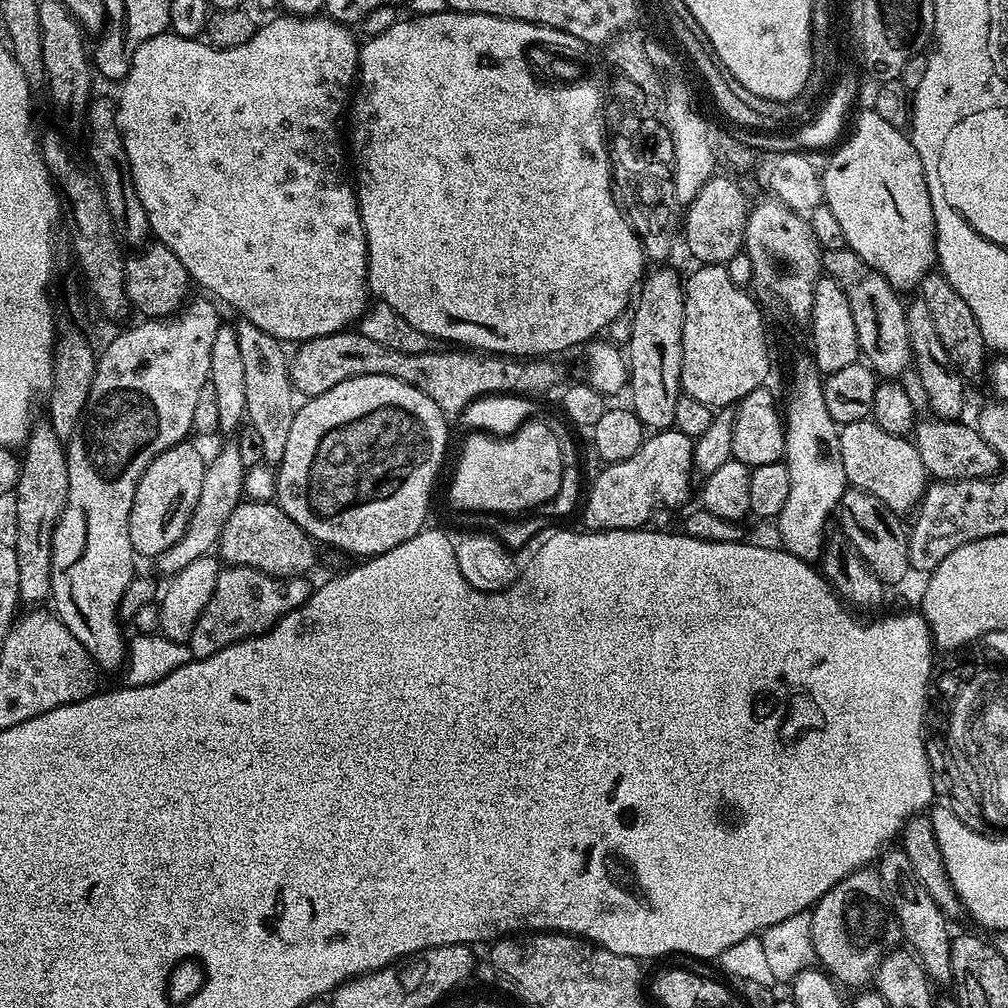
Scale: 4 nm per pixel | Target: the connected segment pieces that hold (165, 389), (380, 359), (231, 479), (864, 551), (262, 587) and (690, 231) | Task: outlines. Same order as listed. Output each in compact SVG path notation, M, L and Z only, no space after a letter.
M208 299L209 301L194 300L183 311L171 318L148 318L140 322L144 324L136 324L133 328L118 333L105 346L104 352L102 348L96 362L94 382L90 386L90 398L84 407L84 418L80 421L80 427L77 428L75 436L71 437L66 444L68 453L68 493L66 494L66 506L62 510L60 520L56 523L56 529L52 531L52 594L50 604L56 615L66 626L66 630L70 630L70 634L74 634L74 638L78 638L78 642L82 642L82 646L90 654L93 664L101 673L119 673L123 669L126 659L126 636L120 633L120 627L122 627L120 603L122 602L122 594L126 594L126 586L130 586L132 577L137 575L138 572L138 568L136 568L138 560L133 553L132 543L130 542L130 506L134 506L134 490L138 486L146 466L150 466L153 458L166 450L170 450L170 446L181 443L187 437L184 435L189 435L192 432L194 405L198 402L198 394L202 390L202 386L209 384L210 352L213 349L215 332L222 325L222 319L216 313L215 306L217 307L217 305L211 299Z
M345 330L326 334L318 338L310 338L299 345L300 348L290 356L288 369L292 375L292 386L301 397L307 398L326 394L338 382L346 382L350 378L362 378L363 376L389 376L398 378L426 394L434 406L443 410L445 417L459 417L465 408L480 397L494 396L497 394L523 394L525 397L535 397L535 392L548 392L560 379L564 372L552 358L513 358L499 354L477 354L472 350L452 350L456 352L439 352L433 350L422 354L402 354L399 350L390 350L387 346L381 346L379 342L373 342L366 338L359 330Z
M234 440L228 441L213 459L212 457L209 459L202 474L202 491L198 493L198 506L194 506L194 514L190 514L190 522L182 538L178 538L178 542L174 542L170 550L155 557L156 568L160 572L165 572L165 577L171 578L177 572L186 570L186 566L190 566L194 558L209 555L217 547L226 519L230 518L230 514L243 499L246 472L247 469L242 466L242 456Z
M847 487L844 489L838 509L838 520L840 516L839 531L858 550L862 562L874 570L882 583L886 586L896 584L904 575L909 575L910 565L908 563L908 528L897 513L892 512L886 502L874 498L874 494L866 494L861 488Z
M237 564L221 567L214 594L210 594L210 602L206 602L206 610L202 610L194 634L186 641L193 657L201 660L210 654L218 654L218 650L234 642L260 636L274 627L283 616L307 604L314 588L306 581L304 576L271 576L262 570Z
M717 174L711 176L698 190L698 194L686 205L682 216L682 244L688 247L688 252L694 259L700 260L701 265L727 265L734 254L744 247L746 222L750 211L750 199L728 176Z

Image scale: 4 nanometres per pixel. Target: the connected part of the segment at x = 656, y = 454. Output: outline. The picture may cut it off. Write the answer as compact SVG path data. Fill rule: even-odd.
M675 426L656 430L645 439L638 454L630 454L630 458L622 462L601 467L582 504L583 527L598 532L642 528L659 508L683 509L683 504L694 496L693 443L693 437L682 434Z

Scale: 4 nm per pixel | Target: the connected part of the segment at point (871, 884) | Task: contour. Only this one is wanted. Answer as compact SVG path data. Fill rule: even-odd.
M875 867L859 868L838 882L811 909L811 937L819 967L845 989L863 989L875 981L880 964L901 943L900 924Z

